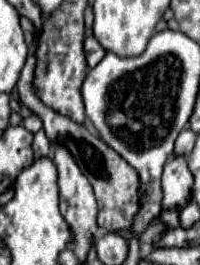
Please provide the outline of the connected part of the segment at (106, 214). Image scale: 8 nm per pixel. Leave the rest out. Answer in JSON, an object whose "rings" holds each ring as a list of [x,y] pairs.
{"rings":[[[36,45],[30,47],[26,65],[24,65],[18,85],[16,85],[18,93],[20,93],[20,103],[26,105],[32,113],[36,113],[42,119],[44,131],[46,131],[50,143],[64,145],[70,151],[70,155],[74,157],[82,175],[90,181],[96,201],[98,201],[98,227],[104,231],[130,229],[132,219],[134,219],[136,211],[140,209],[140,195],[138,195],[140,183],[138,183],[136,171],[116,151],[112,151],[112,147],[108,147],[104,141],[100,141],[96,135],[92,135],[84,125],[78,125],[70,117],[64,117],[64,115],[56,113],[54,109],[50,109],[48,105],[44,105],[32,87],[34,71],[36,71]]]}

